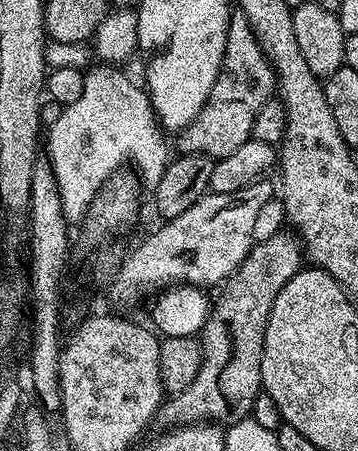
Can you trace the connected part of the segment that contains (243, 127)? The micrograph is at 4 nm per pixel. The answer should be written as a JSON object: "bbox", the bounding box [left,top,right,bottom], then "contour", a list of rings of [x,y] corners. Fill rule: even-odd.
{"bbox":[177,17,274,160],"contour":[[[230,17],[221,70],[201,110],[180,131],[181,139],[177,142],[180,153],[185,156],[210,154],[210,159],[216,160],[235,152],[235,148],[250,141],[257,109],[267,101],[274,90],[273,69],[269,67],[265,53],[259,48],[251,26],[243,17]]]}

